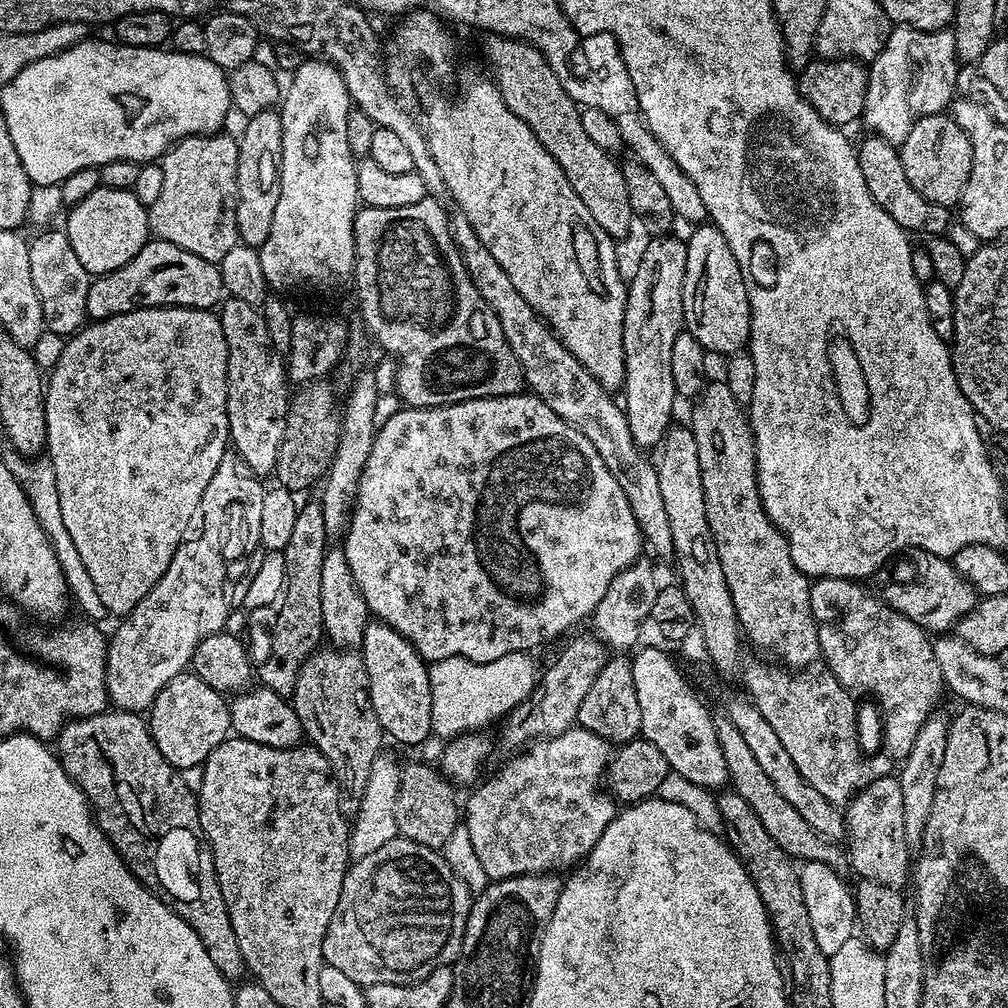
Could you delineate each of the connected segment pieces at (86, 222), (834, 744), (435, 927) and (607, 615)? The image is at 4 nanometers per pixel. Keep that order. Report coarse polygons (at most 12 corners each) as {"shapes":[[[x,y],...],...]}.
{"shapes":[[[103,186],[67,209],[62,230],[93,277],[150,239],[148,208]],[[752,664],[747,695],[798,774],[847,805],[864,764],[853,693],[827,670]],[[403,838],[351,861],[324,962],[417,984],[459,956],[473,893]],[[647,558],[623,568],[592,611],[596,639],[635,649],[657,591]]]}

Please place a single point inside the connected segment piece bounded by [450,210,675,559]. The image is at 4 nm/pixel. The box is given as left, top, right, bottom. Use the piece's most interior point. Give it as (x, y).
(556, 377)

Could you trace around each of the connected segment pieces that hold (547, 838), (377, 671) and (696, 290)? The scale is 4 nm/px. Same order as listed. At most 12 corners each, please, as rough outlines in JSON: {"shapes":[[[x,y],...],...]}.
{"shapes":[[[573,726],[471,789],[489,881],[571,869],[618,811]],[[370,622],[362,655],[385,737],[432,731],[429,665],[389,624]],[[711,222],[687,237],[684,323],[705,353],[752,335],[749,281]]]}

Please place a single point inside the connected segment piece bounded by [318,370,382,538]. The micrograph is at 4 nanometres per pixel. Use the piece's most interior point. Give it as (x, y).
(358, 425)

